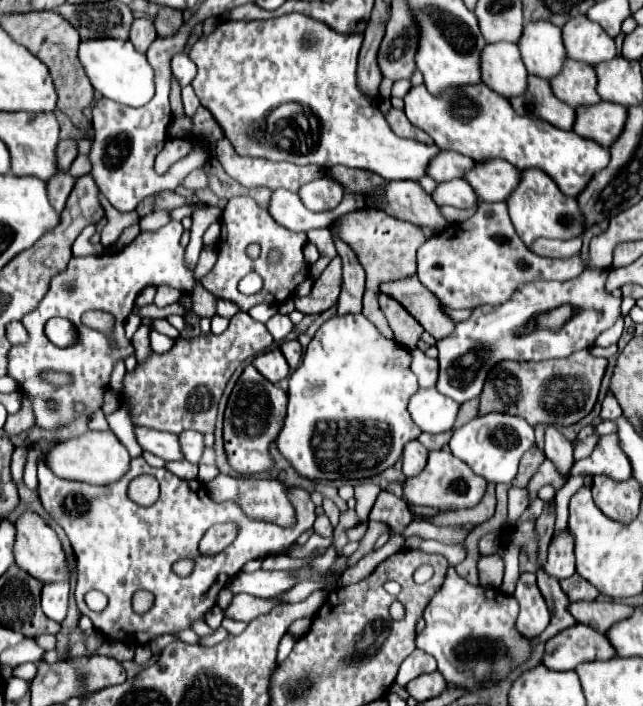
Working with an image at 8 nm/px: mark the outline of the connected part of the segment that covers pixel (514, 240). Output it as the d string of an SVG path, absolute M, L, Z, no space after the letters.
M481 203L469 221L449 225L445 231L425 241L417 253L419 281L451 309L473 309L483 303L497 305L507 301L509 293L525 281L537 277L567 281L577 277L583 269L581 253L567 259L549 259L527 251L511 225L505 203Z

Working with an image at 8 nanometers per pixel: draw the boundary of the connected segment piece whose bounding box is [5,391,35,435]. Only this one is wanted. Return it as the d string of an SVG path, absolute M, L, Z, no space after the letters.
M21 391L21 409L15 413L15 415L9 415L7 417L7 423L5 423L5 431L9 435L19 435L23 431L27 431L29 427L35 425L35 415L33 415L33 405L31 401L25 397L25 393Z

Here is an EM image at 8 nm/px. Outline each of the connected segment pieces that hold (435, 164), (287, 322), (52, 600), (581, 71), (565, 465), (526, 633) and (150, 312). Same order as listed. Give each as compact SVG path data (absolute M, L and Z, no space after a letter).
M439 151L427 165L425 173L433 177L435 181L451 181L457 177L463 177L465 171L473 167L473 159L455 153L455 151Z
M275 313L265 325L267 325L269 333L273 335L275 343L281 343L281 341L291 333L291 329L293 329L291 319L289 319L287 315L281 315L281 313Z
M45 583L41 589L41 607L43 613L61 623L67 615L67 597L69 597L69 583Z
M567 57L563 69L549 79L549 85L553 93L571 107L591 105L601 101L595 91L597 85L595 69L583 61L575 61Z
M547 427L545 431L545 457L555 465L561 477L567 479L571 475L571 467L575 463L573 445L555 427Z
M521 575L515 591L515 599L519 603L519 617L515 629L523 637L535 637L549 625L549 609L541 591L537 589L535 575Z
M145 305L145 307L133 307L133 313L137 313L139 317L151 317L151 319L157 319L157 317L167 317L167 315L185 315L181 305L167 305L163 309L159 309L157 305Z

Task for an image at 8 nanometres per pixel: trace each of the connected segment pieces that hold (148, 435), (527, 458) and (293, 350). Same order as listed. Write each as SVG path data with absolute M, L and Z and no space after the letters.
M137 425L135 427L135 439L143 447L143 451L159 455L165 461L183 459L177 435L173 435L173 433L165 433L165 431L157 431L157 429Z
M533 445L523 457L521 457L521 463L519 463L519 473L517 477L511 481L509 487L525 487L527 485L527 479L533 477L533 473L537 471L537 467L543 463L543 455L539 453L539 449Z
M295 339L295 341L285 341L285 343L281 343L281 353L285 355L285 359L287 359L287 363L289 363L289 367L291 367L291 371L295 371L297 367L299 367L299 361L301 361L301 345L299 345L299 341Z

